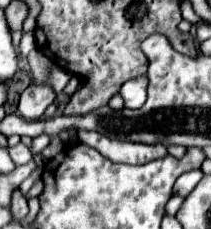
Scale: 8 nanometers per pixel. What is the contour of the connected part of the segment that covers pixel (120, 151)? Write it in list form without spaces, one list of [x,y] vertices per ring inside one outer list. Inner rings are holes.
[[[80,131],[78,139],[96,151],[100,151],[104,157],[108,157],[114,163],[126,163],[126,165],[144,165],[148,161],[160,159],[166,155],[166,147],[162,145],[144,145],[144,143],[114,143],[112,139],[106,139],[104,135],[98,135],[96,131]]]

